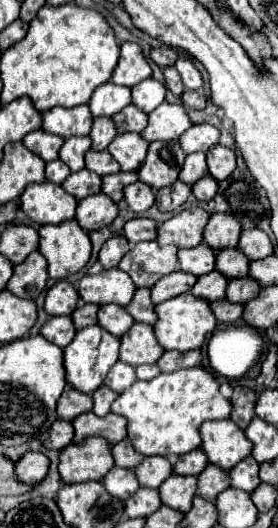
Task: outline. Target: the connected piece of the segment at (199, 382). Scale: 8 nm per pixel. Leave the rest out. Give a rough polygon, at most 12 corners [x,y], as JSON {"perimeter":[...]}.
{"perimeter":[[206,367],[160,373],[112,411],[144,455],[198,449],[232,403]]}

